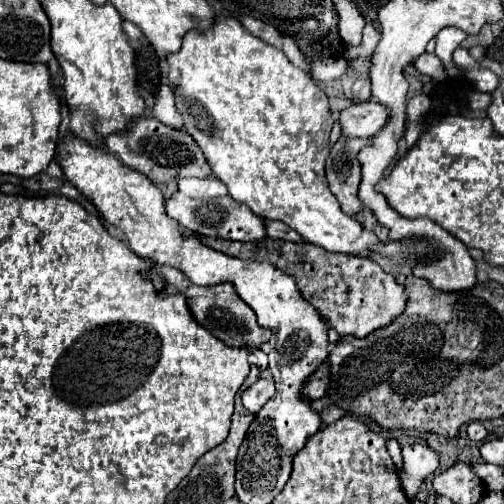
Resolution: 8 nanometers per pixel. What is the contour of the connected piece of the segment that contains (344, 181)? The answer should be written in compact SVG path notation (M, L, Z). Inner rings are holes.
M341 138L333 144L327 158L327 180L335 198L341 202L345 214L353 216L361 210L361 200L357 196L361 182L361 164L357 152L369 146L371 138Z

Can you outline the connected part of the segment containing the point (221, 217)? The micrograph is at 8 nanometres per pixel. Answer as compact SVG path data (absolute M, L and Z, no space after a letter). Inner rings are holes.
M173 192L171 198L165 202L165 212L169 218L177 220L183 228L199 236L239 240L239 242L259 242L265 238L263 220L255 216L245 204L235 202L231 196L213 198L213 200L193 200L193 198L181 196L181 192Z

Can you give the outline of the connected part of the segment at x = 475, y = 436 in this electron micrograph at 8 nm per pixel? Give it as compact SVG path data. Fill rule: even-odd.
M469 422L467 424L467 436L471 440L475 440L475 442L481 442L481 440L485 440L487 430L485 430L485 426L481 422Z

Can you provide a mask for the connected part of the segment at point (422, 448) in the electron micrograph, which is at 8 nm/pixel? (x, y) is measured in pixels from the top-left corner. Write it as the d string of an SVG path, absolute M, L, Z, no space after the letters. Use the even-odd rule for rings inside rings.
M427 442L403 446L403 468L395 466L399 484L405 488L405 496L409 500L417 498L421 484L435 470L437 470L437 452Z

